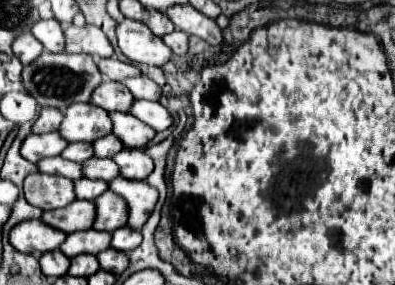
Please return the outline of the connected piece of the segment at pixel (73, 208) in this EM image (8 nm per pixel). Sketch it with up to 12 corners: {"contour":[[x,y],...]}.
{"contour":[[75,199],[41,221],[63,233],[91,229],[95,203]]}

